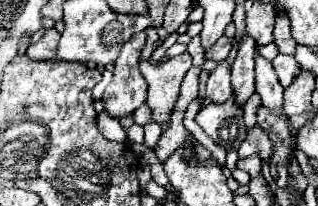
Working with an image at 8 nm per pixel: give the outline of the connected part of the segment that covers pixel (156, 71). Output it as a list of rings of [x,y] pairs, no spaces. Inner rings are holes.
[[[188,53],[170,57],[162,65],[152,65],[146,59],[140,61],[140,71],[148,83],[148,105],[156,123],[168,123],[172,107],[178,99],[184,73],[190,69],[192,59]]]

